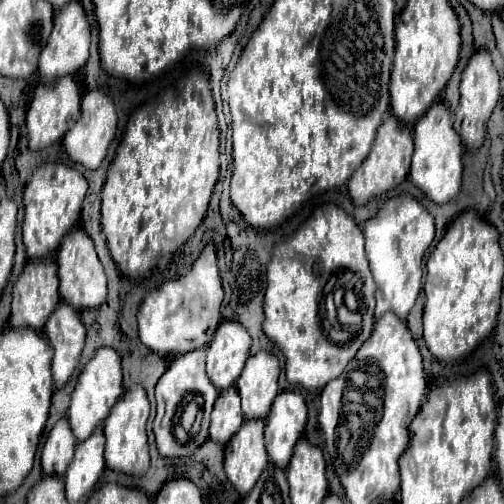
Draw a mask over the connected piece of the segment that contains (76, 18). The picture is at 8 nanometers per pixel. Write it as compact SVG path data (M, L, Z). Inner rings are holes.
M71 1L71 5L67 5L67 9L57 11L55 21L53 21L53 31L49 35L49 43L39 55L41 79L45 83L53 83L57 77L79 71L89 57L89 45L91 45L91 29L89 29L85 9L83 9L81 1Z

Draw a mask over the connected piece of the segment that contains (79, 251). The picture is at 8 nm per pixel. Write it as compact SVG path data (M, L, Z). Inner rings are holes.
M81 227L71 229L71 233L63 237L63 245L59 247L55 261L59 267L57 269L59 271L59 293L67 305L73 305L77 311L85 311L85 309L95 309L105 301L107 279L103 273L103 265L97 259L91 239L87 237L87 233L83 233Z

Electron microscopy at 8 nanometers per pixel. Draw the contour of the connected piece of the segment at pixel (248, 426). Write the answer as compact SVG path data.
M245 421L225 445L225 473L241 495L253 489L269 463L263 445L263 425L265 421Z

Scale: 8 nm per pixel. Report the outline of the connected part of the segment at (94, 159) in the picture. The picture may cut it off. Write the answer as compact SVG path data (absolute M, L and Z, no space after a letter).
M87 91L81 99L79 121L75 121L75 125L71 125L71 129L65 133L63 145L73 161L85 165L87 169L97 169L105 159L107 149L115 137L115 127L117 127L117 115L113 101L101 91Z

